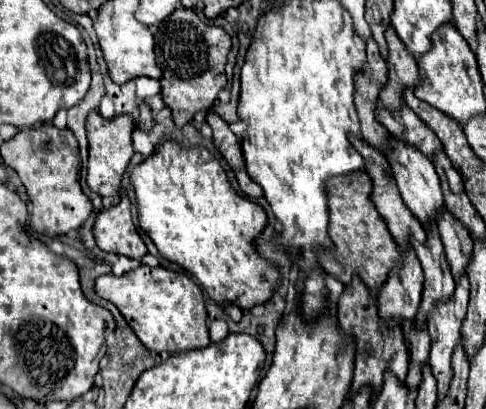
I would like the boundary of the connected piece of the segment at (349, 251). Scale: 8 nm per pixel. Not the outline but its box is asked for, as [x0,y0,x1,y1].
[319,172,401,292]

